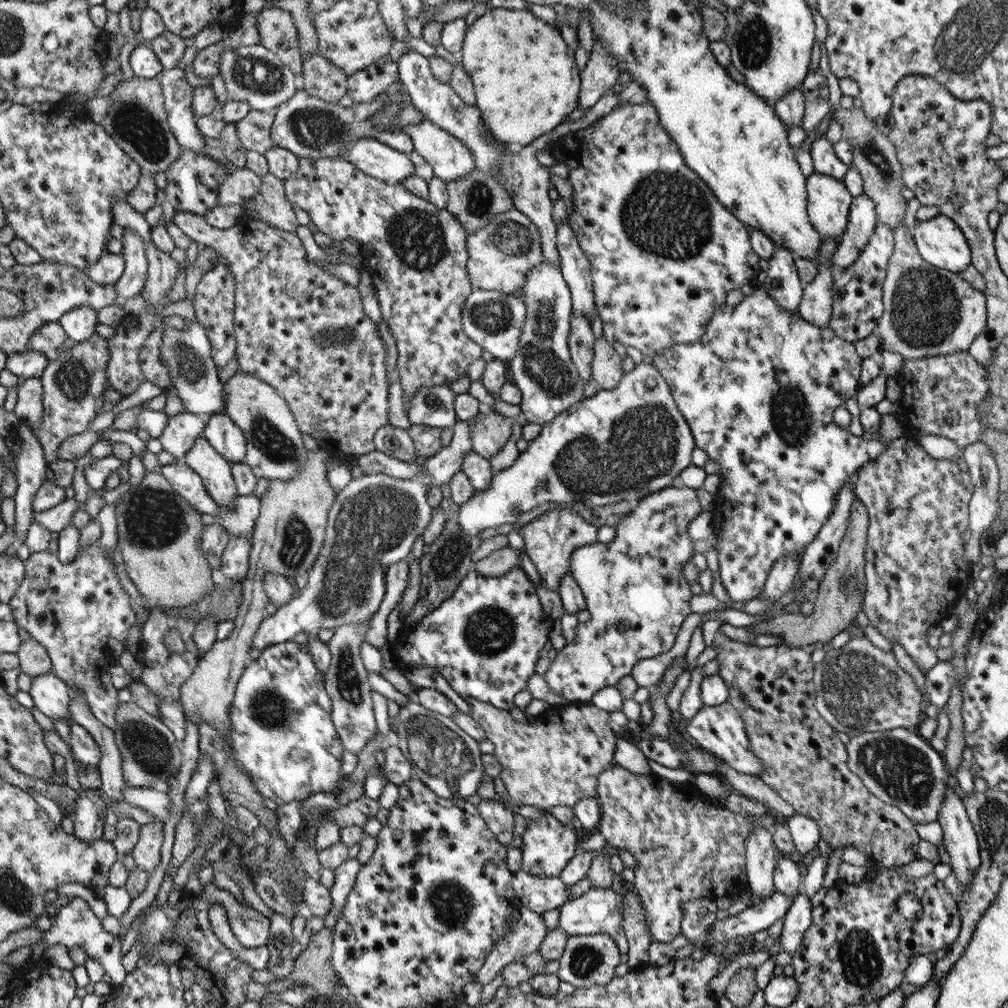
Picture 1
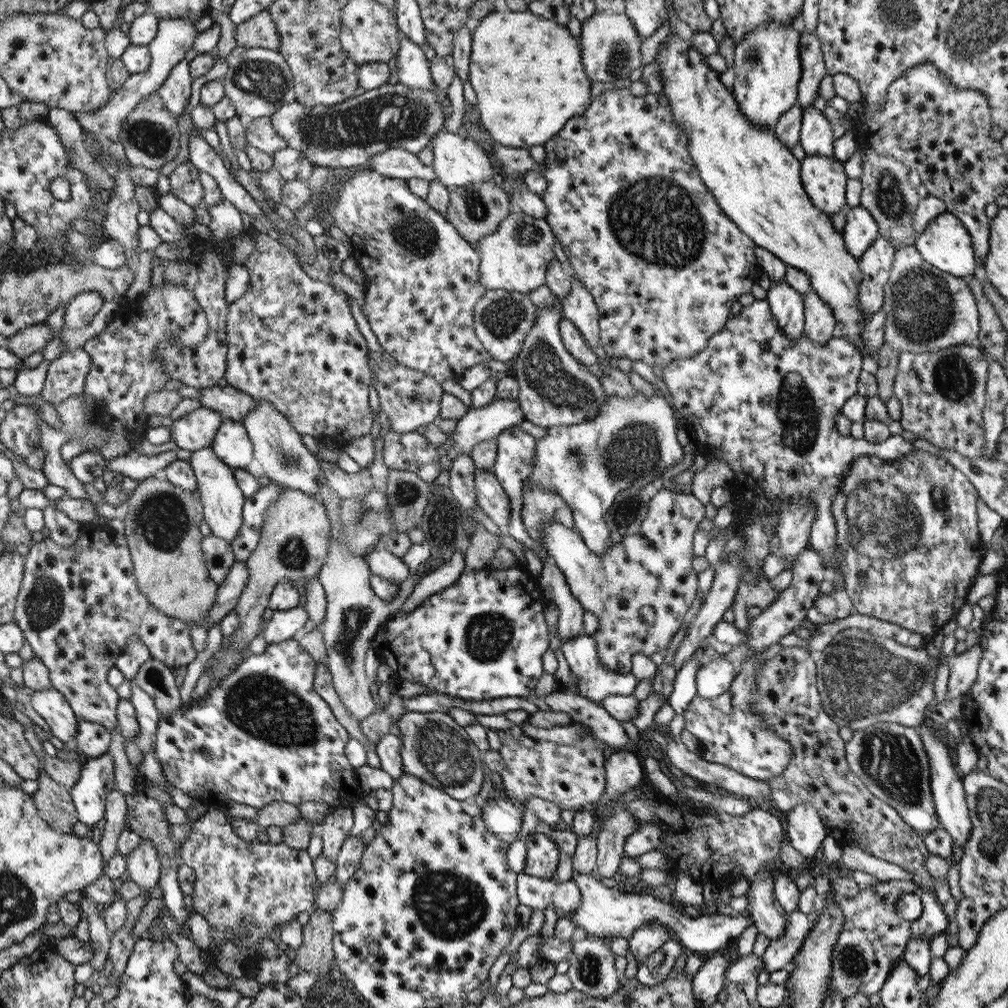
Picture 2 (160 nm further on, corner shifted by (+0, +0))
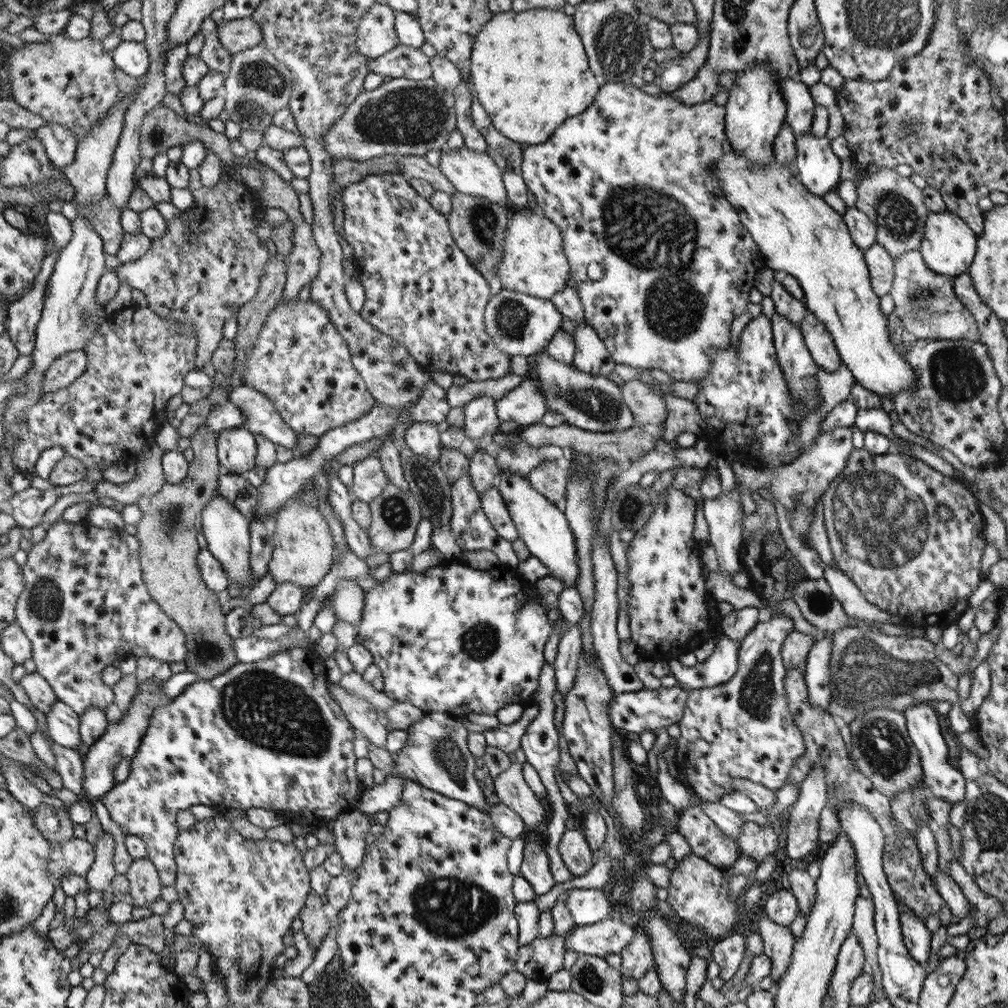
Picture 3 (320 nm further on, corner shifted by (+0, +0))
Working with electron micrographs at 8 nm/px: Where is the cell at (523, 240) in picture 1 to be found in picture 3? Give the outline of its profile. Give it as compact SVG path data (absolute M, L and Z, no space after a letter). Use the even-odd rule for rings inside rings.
M540 211L516 213L505 232L503 259L497 268L497 286L536 298L551 299L567 287L572 277L564 244L563 230Z

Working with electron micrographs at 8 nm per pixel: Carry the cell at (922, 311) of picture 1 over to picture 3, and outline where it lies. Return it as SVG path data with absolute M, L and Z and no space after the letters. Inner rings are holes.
M919 250L895 258L895 277L889 294L894 300L894 314L902 322L904 330L914 334L917 340L980 341L976 320L957 298L953 279L928 268Z

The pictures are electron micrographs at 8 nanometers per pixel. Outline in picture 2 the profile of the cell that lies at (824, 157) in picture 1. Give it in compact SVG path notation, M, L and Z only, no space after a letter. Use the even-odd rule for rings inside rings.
M815 107L802 108L802 132L799 142L807 155L833 156L832 125Z

